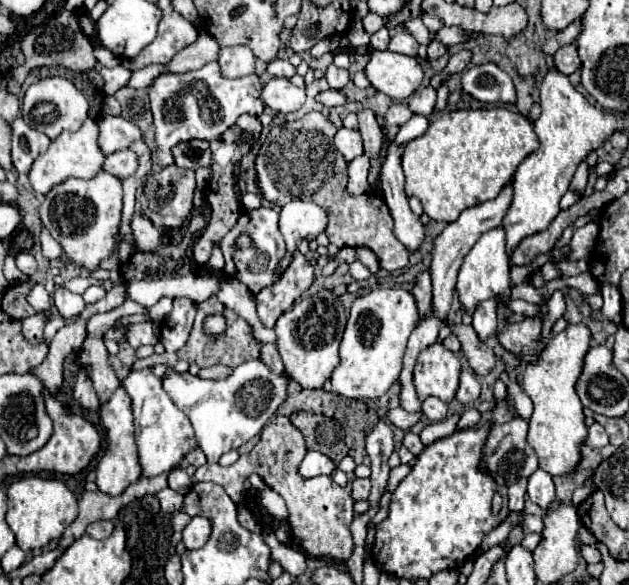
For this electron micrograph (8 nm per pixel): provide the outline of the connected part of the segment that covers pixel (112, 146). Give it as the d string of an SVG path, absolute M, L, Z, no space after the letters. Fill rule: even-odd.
M102 116L98 120L98 128L98 146L104 156L110 156L118 150L126 150L130 142L140 138L140 130L122 116Z

